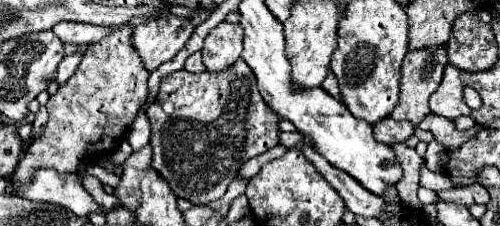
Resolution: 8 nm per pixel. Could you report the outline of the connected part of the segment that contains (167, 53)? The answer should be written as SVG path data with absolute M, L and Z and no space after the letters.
M165 16L161 20L147 20L133 30L133 48L141 56L145 68L153 72L163 62L169 62L187 44L193 26L187 18Z

